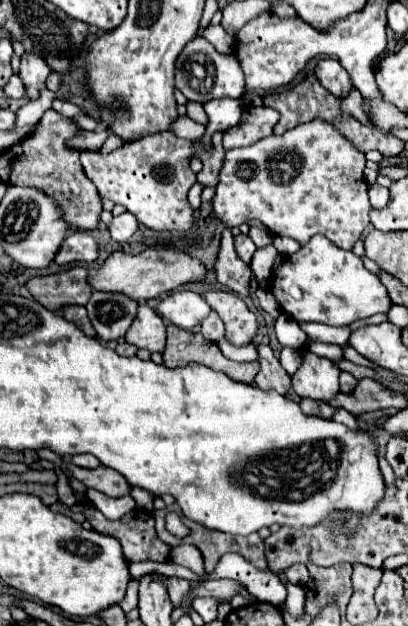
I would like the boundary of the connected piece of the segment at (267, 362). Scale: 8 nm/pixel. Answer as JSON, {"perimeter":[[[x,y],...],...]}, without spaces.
{"perimeter":[[[256,344],[256,350],[258,350],[260,370],[254,378],[254,384],[260,386],[260,388],[272,388],[280,394],[286,394],[288,388],[290,388],[290,376],[280,366],[272,348],[268,344]]]}

